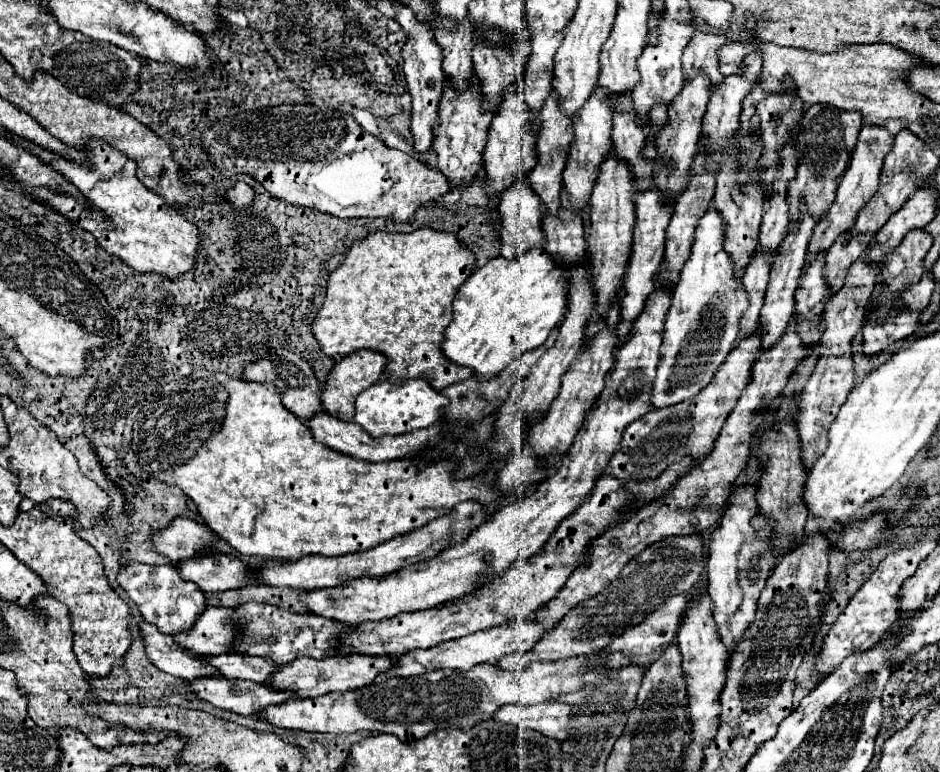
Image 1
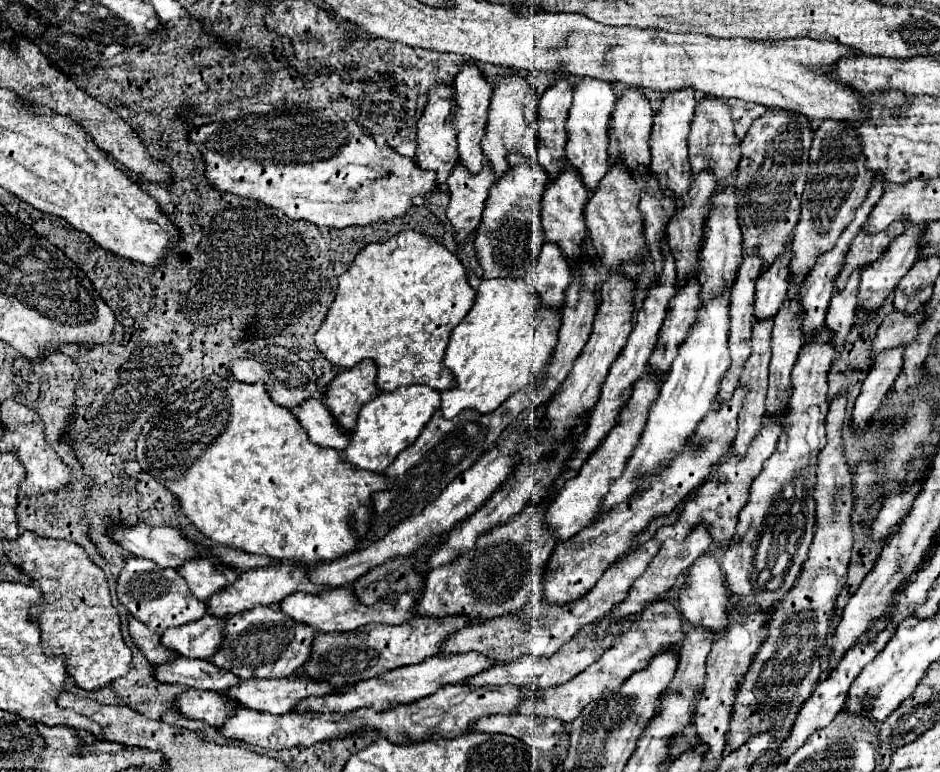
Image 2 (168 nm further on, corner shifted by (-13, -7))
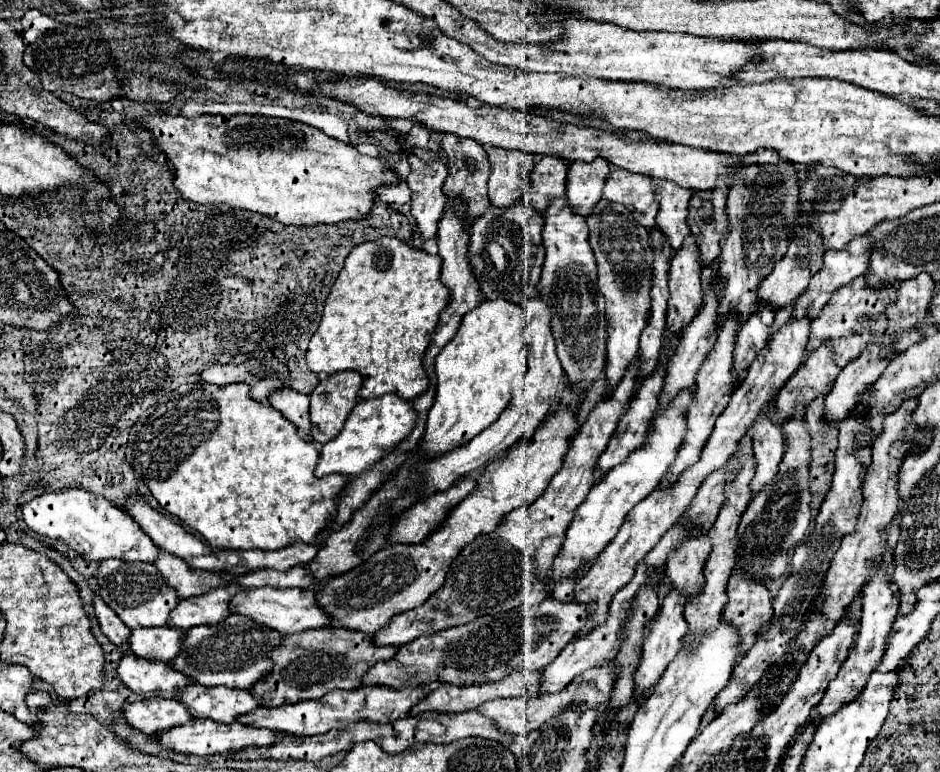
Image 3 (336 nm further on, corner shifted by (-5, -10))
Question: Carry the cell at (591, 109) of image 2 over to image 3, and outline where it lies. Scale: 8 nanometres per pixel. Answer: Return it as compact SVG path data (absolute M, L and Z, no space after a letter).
M594 159L592 163L574 161L568 169L566 199L574 213L586 217L594 213L596 203L602 199L602 187L612 165L606 159Z

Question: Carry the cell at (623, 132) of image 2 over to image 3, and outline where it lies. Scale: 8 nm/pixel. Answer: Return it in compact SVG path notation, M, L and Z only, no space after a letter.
M614 169L610 173L610 177L606 179L604 185L604 199L614 201L614 203L622 203L624 207L628 207L630 213L634 213L634 219L644 225L644 227L654 227L654 219L658 213L658 191L654 191L654 179L646 177L646 175L638 175L638 173L630 173L626 169Z

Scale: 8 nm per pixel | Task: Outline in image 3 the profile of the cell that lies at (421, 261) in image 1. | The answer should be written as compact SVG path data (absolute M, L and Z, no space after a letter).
M380 237L372 243L362 243L350 251L346 265L336 277L330 295L326 297L324 315L318 331L312 335L306 363L312 373L338 373L338 371L358 371L364 379L358 395L362 399L374 399L384 393L398 393L402 399L412 401L428 387L428 375L422 367L422 355L426 353L432 333L438 325L440 311L450 301L450 291L440 281L442 259L438 255L428 255L426 251L414 249L396 237Z

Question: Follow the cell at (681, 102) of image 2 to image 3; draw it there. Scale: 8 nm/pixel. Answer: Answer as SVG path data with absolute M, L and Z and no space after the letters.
M658 181L656 187L660 195L660 211L656 217L656 227L668 237L672 253L676 253L684 245L684 239L690 235L686 219L688 219L688 201L692 193L670 181Z

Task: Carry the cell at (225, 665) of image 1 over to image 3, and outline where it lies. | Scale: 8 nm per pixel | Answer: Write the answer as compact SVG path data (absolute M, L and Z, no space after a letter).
M124 653L124 657L118 661L116 673L118 679L138 695L152 691L178 691L194 683L192 679L186 679L182 673L174 671L168 663L136 659L130 653Z

